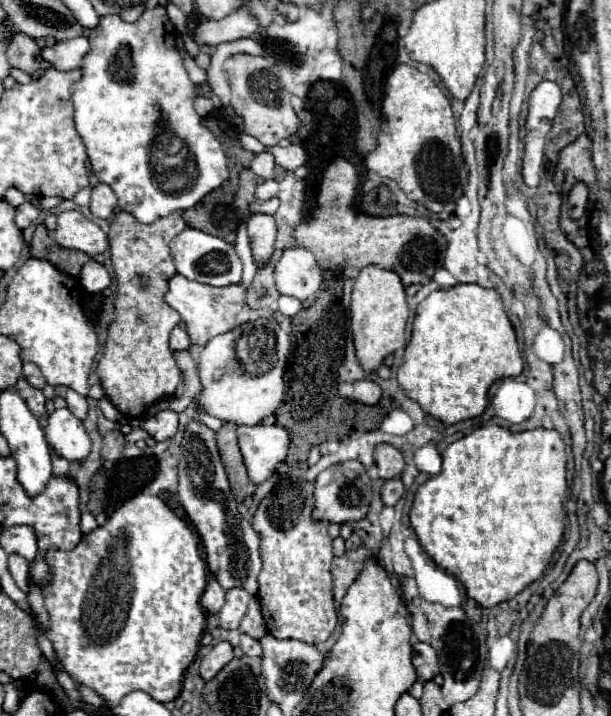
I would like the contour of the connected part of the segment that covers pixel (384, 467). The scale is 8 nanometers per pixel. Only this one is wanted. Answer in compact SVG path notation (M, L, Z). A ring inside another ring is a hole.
M380 444L376 446L374 452L376 458L376 466L380 470L380 478L388 480L388 478L398 478L404 470L404 456L398 448L390 446L390 444Z

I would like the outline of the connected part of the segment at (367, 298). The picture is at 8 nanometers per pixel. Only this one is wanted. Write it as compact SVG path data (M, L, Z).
M374 264L362 268L354 280L350 310L356 356L366 372L376 370L388 354L406 346L406 322L410 310L406 304L404 284L400 282L400 276L394 270L386 270Z

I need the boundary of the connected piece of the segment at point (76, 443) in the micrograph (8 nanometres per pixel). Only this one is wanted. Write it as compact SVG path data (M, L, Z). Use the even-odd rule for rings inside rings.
M60 408L50 414L44 434L48 444L68 460L82 460L90 452L90 438L84 424L68 408Z

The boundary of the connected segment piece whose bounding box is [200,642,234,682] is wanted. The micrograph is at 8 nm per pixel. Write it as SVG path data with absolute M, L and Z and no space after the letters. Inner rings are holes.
M228 642L214 644L214 648L202 658L202 664L200 664L202 680L204 682L212 680L232 658L234 658L234 654L232 654L232 646Z

